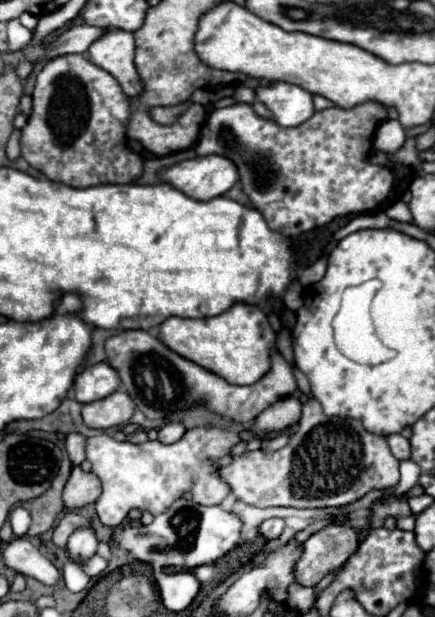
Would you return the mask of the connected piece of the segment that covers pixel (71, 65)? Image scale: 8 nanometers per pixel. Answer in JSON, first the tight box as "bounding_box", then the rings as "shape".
{"bounding_box":[21,54,143,188],"shape":[[[81,54],[57,56],[37,76],[33,114],[21,128],[21,156],[49,180],[71,188],[137,182],[143,158],[129,150],[129,118],[131,100],[109,72]]]}

